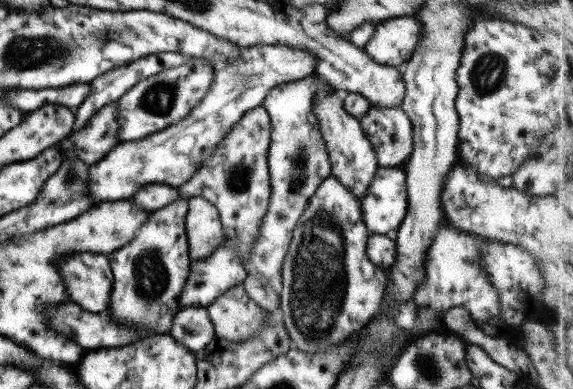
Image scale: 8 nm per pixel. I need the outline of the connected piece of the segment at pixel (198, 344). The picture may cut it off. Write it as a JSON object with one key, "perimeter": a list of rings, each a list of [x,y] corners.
{"perimeter":[[[186,307],[178,311],[168,334],[192,352],[202,351],[215,337],[208,309]]]}

